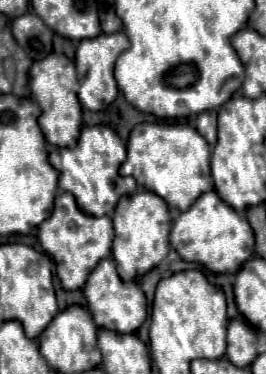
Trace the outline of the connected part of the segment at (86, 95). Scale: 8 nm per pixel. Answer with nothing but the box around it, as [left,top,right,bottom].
[76,31,128,111]

